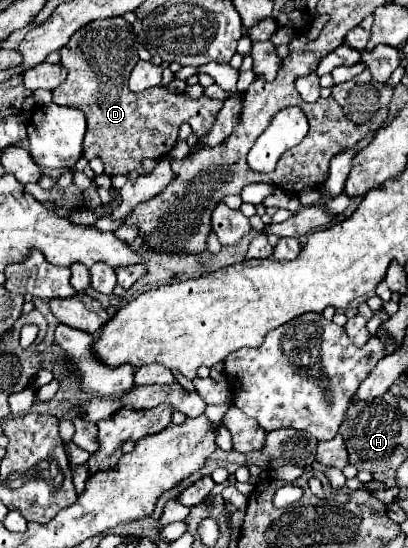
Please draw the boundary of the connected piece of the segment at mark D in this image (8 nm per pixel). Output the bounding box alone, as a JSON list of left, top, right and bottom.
[53,16,223,176]

